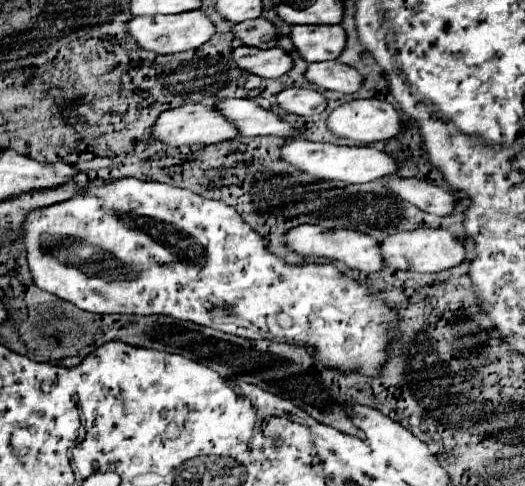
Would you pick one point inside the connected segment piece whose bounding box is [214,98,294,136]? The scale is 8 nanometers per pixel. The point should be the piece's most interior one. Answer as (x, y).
(251, 120)

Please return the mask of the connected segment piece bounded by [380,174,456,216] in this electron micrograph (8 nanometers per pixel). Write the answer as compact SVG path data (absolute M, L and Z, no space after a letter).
M388 174L380 180L384 182L384 186L392 194L396 194L398 198L418 206L420 210L424 210L428 214L446 216L454 208L456 198L448 190L438 188L430 182L424 182L424 180L418 180L418 178L400 178L396 174Z

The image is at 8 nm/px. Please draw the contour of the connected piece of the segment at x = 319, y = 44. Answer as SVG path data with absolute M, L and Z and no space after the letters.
M304 24L292 26L290 40L306 62L322 62L340 56L346 42L346 34L342 26Z

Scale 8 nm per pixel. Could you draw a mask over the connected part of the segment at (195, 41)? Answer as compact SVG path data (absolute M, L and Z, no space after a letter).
M188 10L188 12L168 14L168 16L136 16L136 18L130 18L126 26L128 26L130 38L142 50L156 52L156 54L178 54L186 50L196 50L214 34L214 26L210 18L200 10Z

